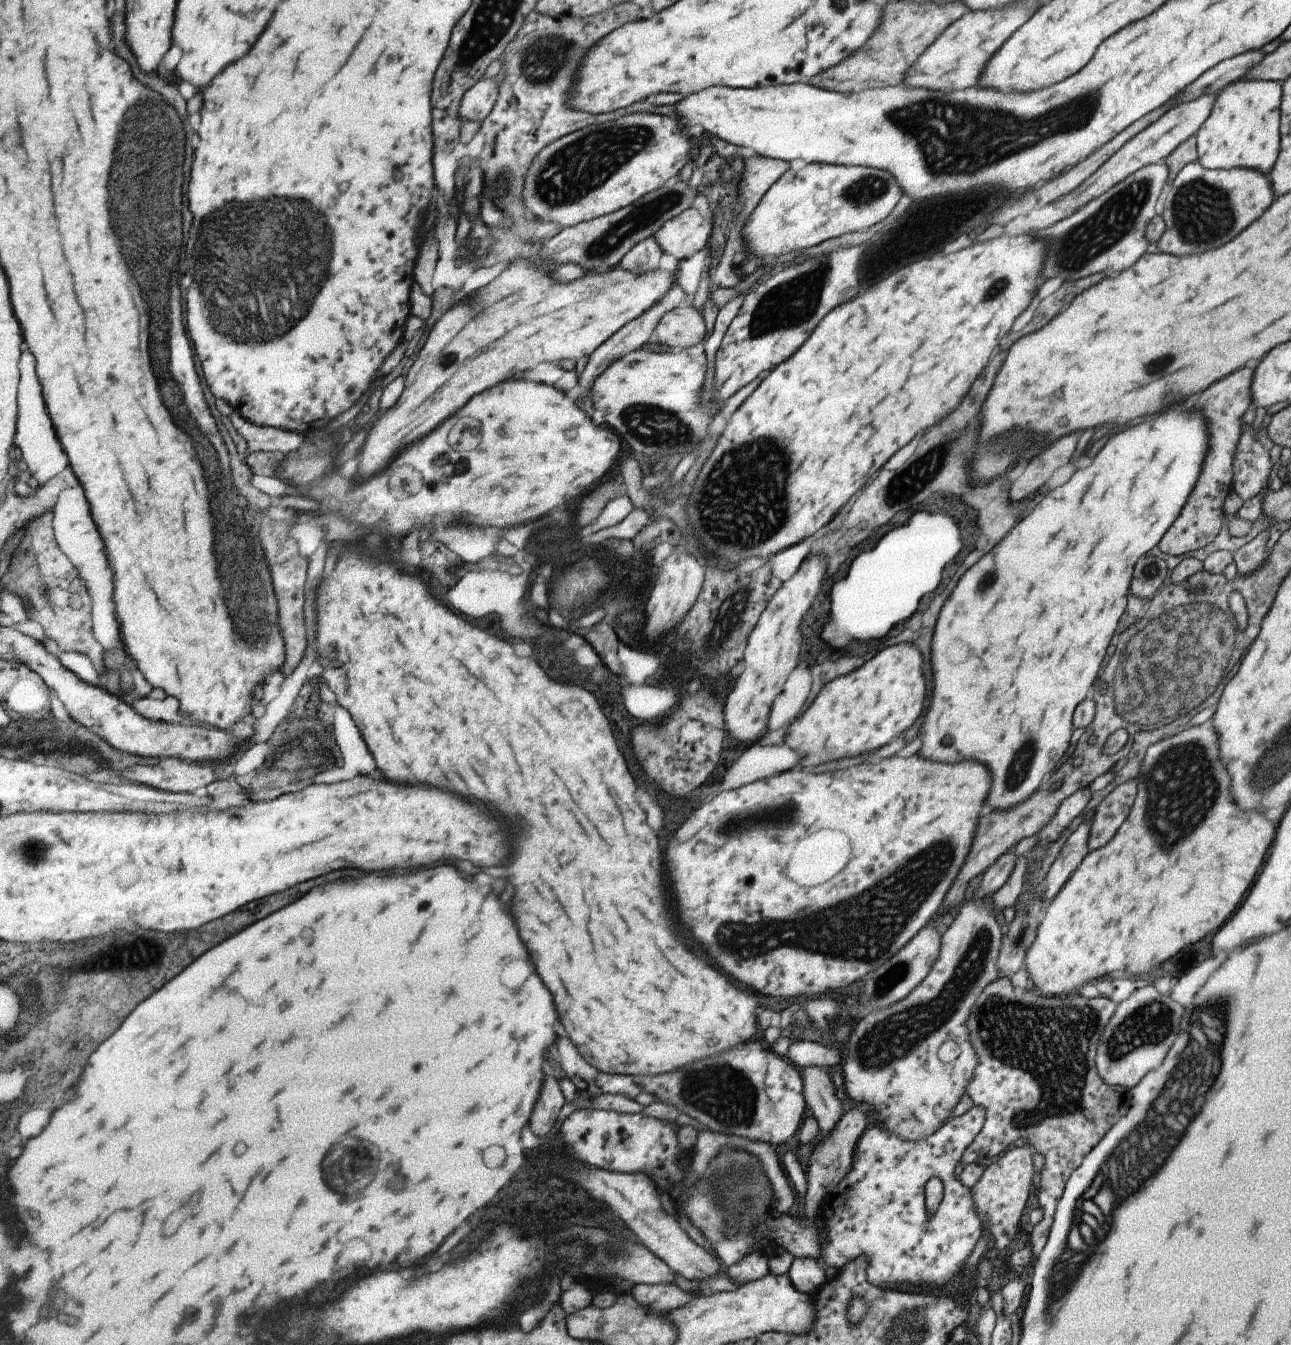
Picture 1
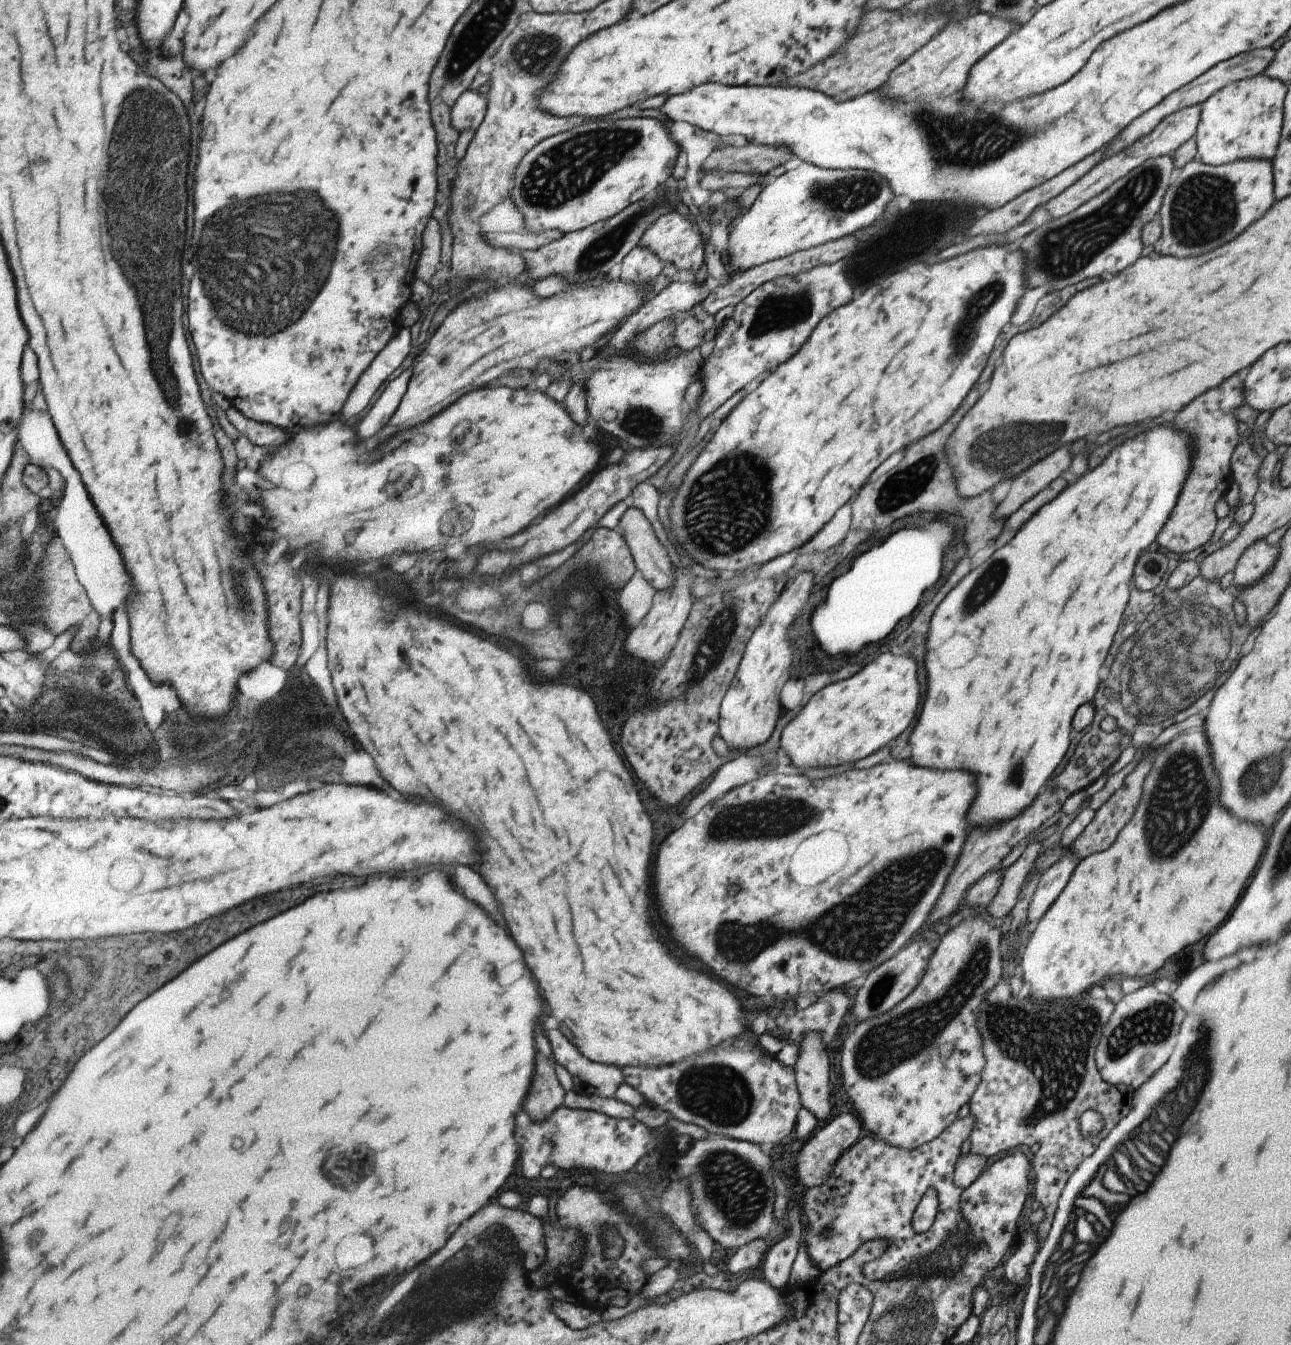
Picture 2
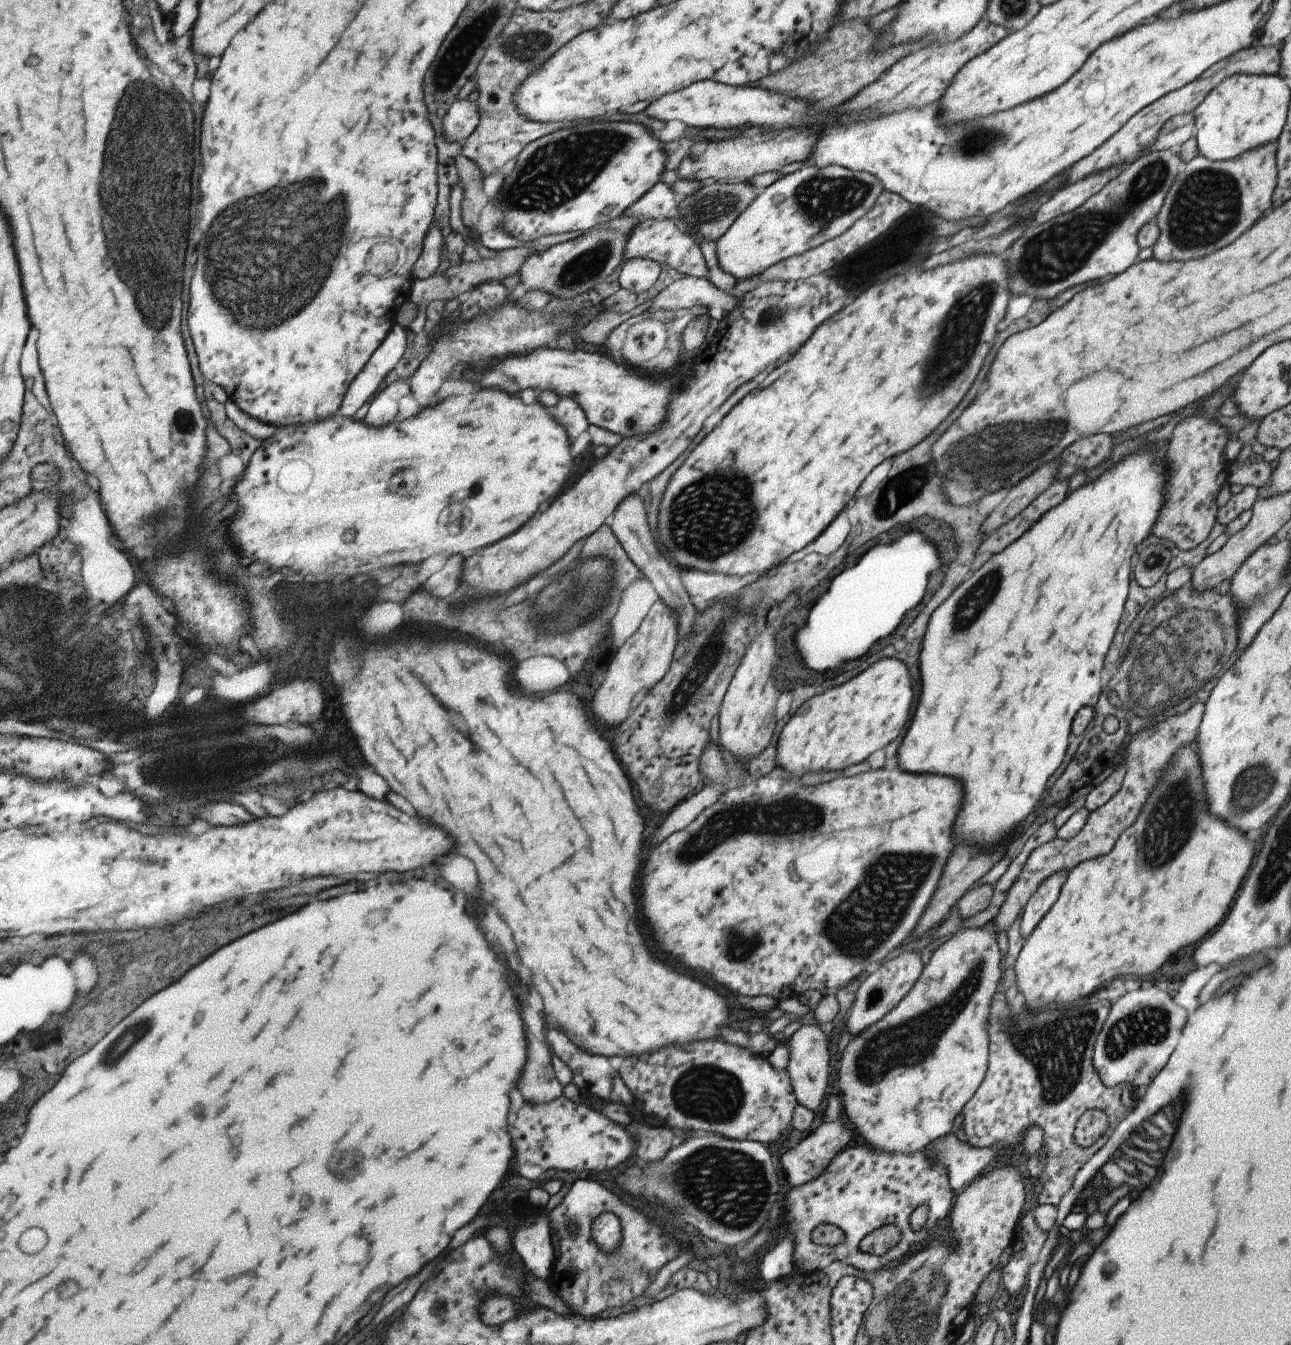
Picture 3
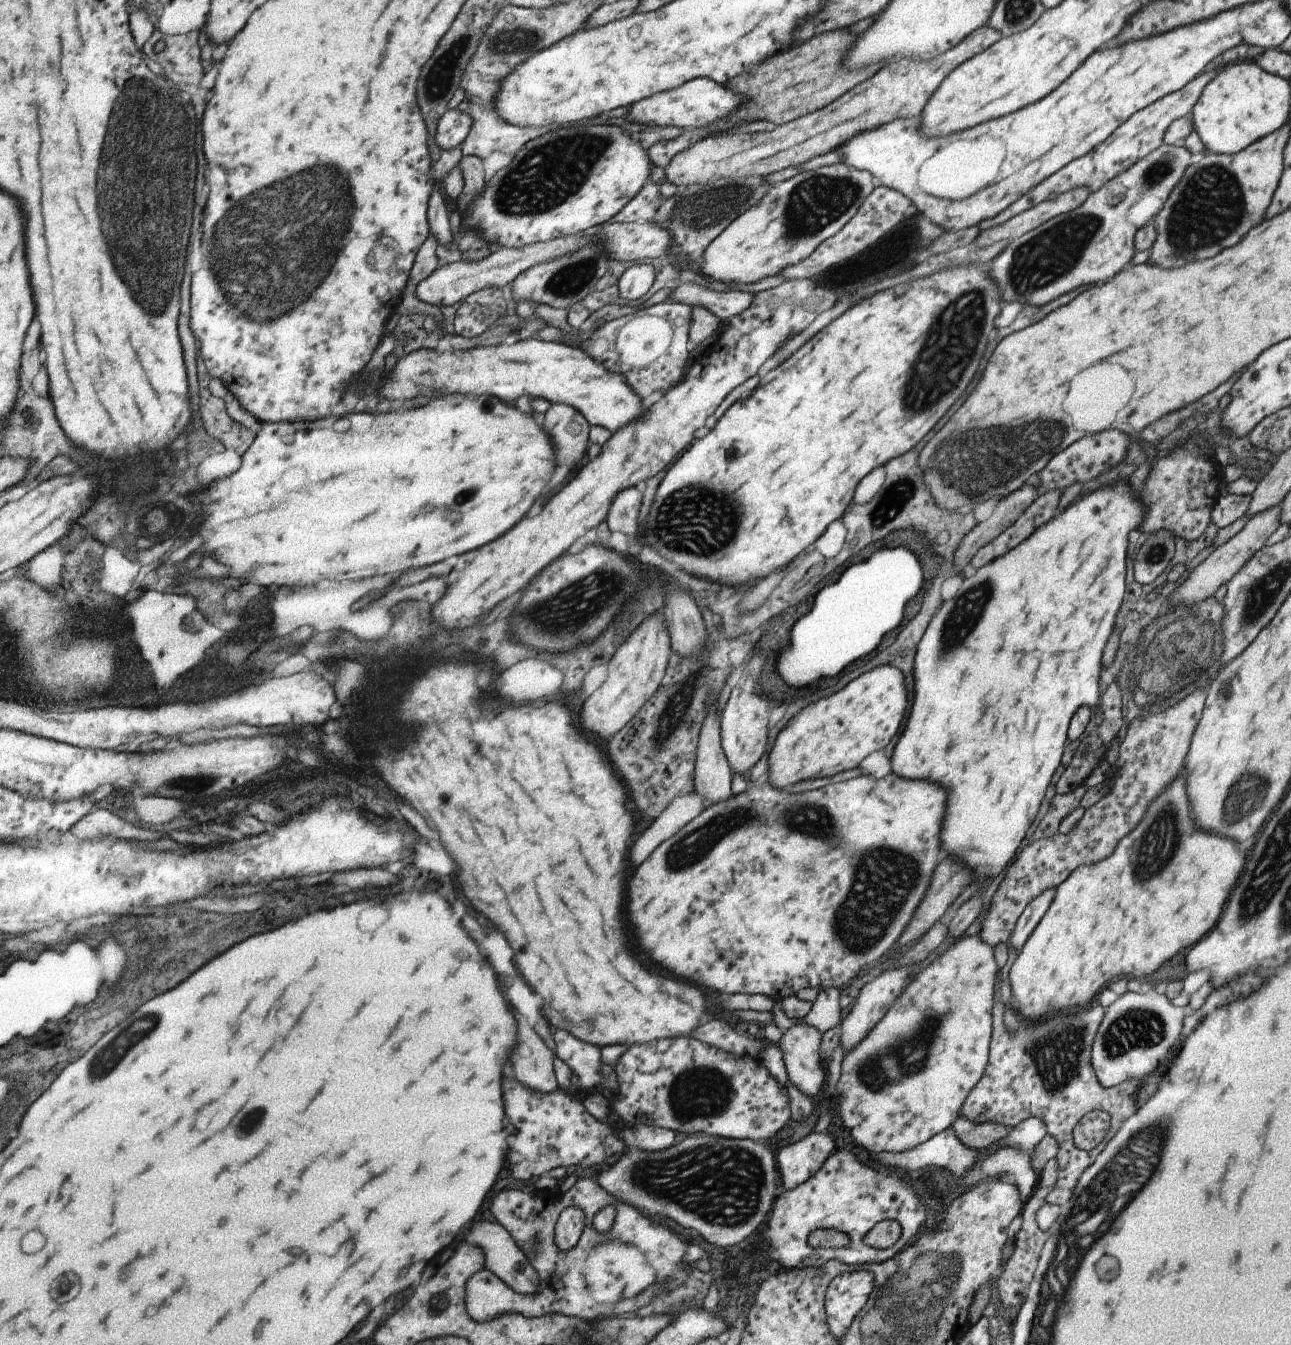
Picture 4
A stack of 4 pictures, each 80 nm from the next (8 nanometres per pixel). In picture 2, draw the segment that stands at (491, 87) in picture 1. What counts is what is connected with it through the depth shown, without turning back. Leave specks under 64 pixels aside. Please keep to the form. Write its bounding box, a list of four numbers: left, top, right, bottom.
[450,90,486,131]

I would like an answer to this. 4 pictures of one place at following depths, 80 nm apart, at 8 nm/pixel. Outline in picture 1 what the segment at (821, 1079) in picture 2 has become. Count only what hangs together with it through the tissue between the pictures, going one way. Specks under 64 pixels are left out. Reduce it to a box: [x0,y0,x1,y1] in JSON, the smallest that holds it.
[798,1065,843,1135]

